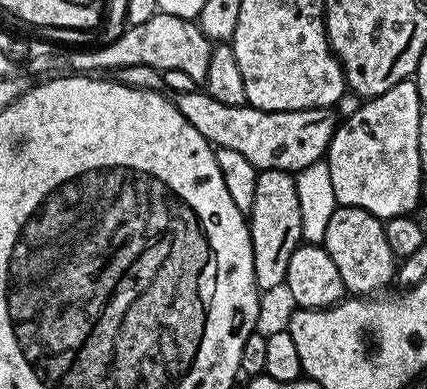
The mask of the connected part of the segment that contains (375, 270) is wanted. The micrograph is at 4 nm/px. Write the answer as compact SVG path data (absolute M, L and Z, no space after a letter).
M338 206L327 223L323 245L331 260L335 260L335 268L339 268L339 276L343 276L350 295L377 296L388 282L394 281L399 259L391 252L391 244L387 244L385 222L371 212L354 206Z

